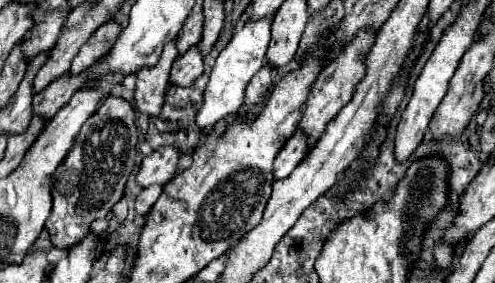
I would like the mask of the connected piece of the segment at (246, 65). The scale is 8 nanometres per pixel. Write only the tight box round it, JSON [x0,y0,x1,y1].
[195,18,271,134]

